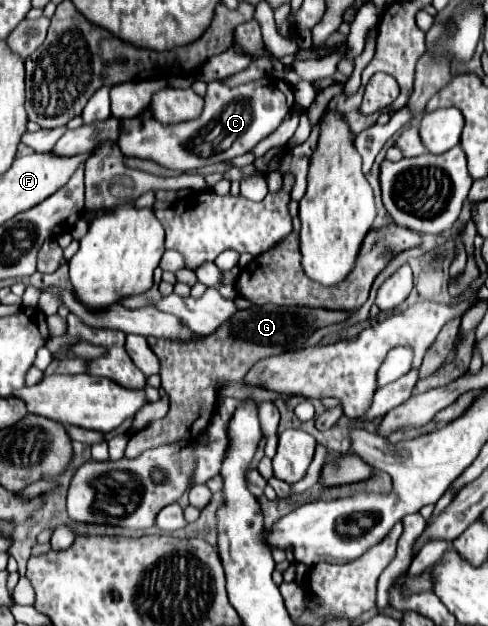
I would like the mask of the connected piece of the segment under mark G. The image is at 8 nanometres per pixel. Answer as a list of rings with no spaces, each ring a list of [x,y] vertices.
[[[255,305],[251,309],[239,311],[221,325],[221,329],[213,335],[207,335],[205,341],[181,345],[175,341],[165,341],[157,337],[149,337],[147,343],[151,351],[161,361],[161,383],[165,393],[171,399],[169,413],[147,425],[145,429],[133,433],[129,437],[125,457],[137,457],[147,449],[169,445],[179,439],[195,441],[209,425],[215,403],[219,397],[217,383],[239,383],[245,373],[259,361],[271,355],[281,355],[301,347],[317,329],[343,323],[349,319],[349,311],[331,311],[331,309],[313,309],[313,307],[279,307],[279,305]]]

